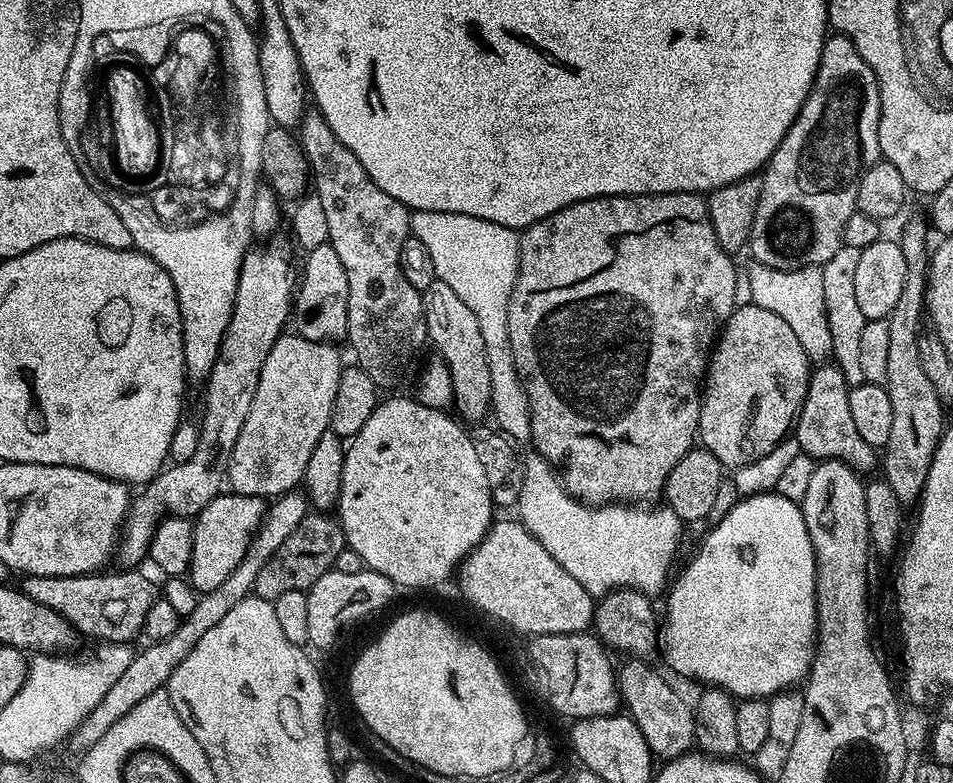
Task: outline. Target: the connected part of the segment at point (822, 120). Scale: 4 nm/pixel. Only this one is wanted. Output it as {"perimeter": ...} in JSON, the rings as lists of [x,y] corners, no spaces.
{"perimeter":[[[839,34],[829,35],[818,58],[816,81],[808,89],[808,97],[800,106],[800,113],[792,119],[790,130],[769,158],[762,179],[765,182],[792,182],[792,196],[800,196],[802,204],[810,204],[810,212],[820,212],[820,228],[838,228],[840,222],[846,222],[846,218],[857,211],[858,186],[864,171],[881,159],[879,121],[880,87],[874,70],[870,70],[850,38]]]}

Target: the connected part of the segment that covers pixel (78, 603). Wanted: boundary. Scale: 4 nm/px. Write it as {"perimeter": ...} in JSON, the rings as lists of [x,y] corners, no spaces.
{"perimeter":[[[101,570],[87,576],[24,576],[19,581],[18,587],[34,602],[42,606],[50,606],[66,622],[71,624],[77,633],[84,636],[93,636],[93,641],[106,644],[128,644],[137,635],[143,633],[146,622],[146,610],[150,608],[158,598],[158,588],[152,585],[152,580],[140,570],[120,570],[124,572],[108,572]]]}

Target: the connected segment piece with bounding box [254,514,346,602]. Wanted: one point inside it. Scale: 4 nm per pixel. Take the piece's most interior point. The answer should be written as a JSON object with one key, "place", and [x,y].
{"place":[312,550]}

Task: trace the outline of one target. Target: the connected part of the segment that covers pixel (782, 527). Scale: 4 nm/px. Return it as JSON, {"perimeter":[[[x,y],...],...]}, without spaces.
{"perimeter":[[[774,490],[759,492],[757,496],[745,496],[737,501],[737,504],[705,534],[700,549],[689,558],[688,565],[680,573],[678,573],[679,571],[675,573],[666,592],[668,601],[664,604],[664,612],[662,608],[662,623],[658,628],[658,648],[661,653],[664,651],[665,662],[678,675],[685,676],[688,680],[701,680],[701,685],[723,688],[724,691],[740,700],[771,698],[778,692],[795,689],[812,670],[812,660],[816,657],[816,641],[818,639],[816,627],[816,555],[808,537],[804,515],[800,513],[800,504],[797,501],[780,496]]]}

